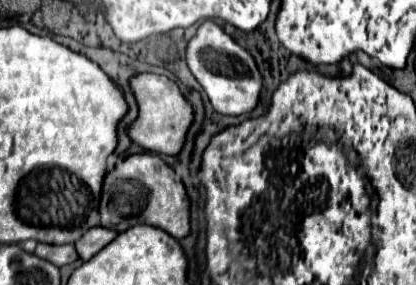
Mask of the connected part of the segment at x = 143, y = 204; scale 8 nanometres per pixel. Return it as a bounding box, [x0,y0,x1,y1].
[101,154,189,240]

